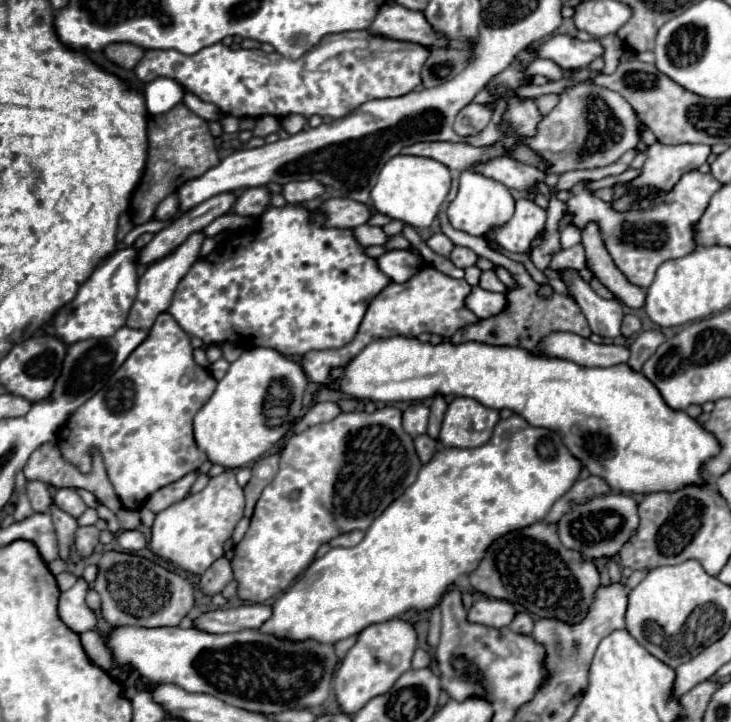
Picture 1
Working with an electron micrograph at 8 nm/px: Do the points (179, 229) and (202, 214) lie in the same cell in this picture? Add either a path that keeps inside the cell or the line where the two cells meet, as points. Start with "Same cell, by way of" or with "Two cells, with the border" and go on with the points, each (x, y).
Same cell, by way of (187, 216)

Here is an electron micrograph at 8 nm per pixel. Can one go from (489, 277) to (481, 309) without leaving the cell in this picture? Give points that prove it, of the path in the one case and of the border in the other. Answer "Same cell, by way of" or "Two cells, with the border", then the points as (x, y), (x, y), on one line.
Two cells, with the border (478, 285), (480, 286), (480, 288), (483, 288), (484, 290), (489, 290), (490, 292), (505, 293)

